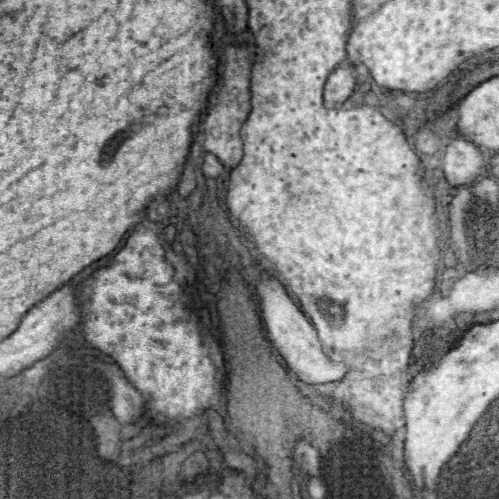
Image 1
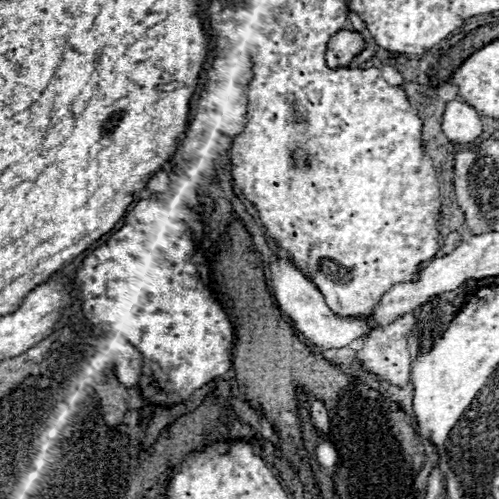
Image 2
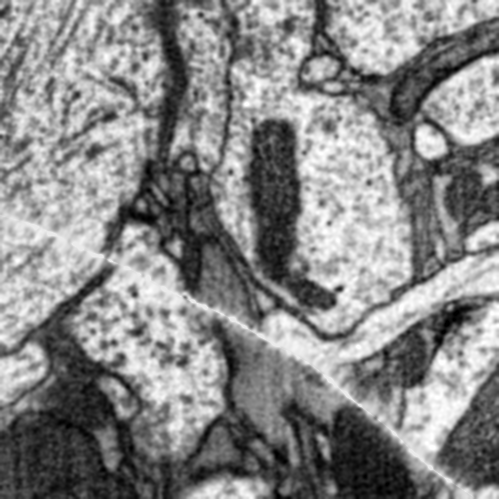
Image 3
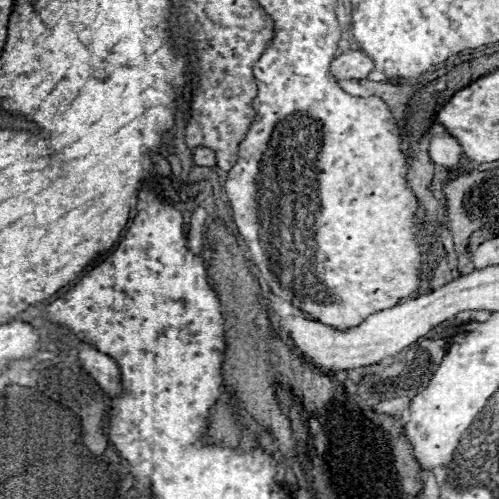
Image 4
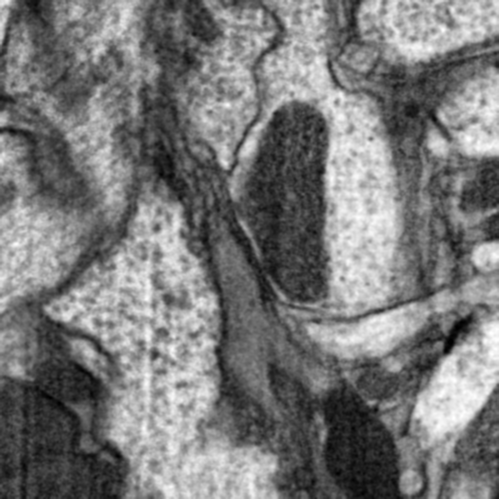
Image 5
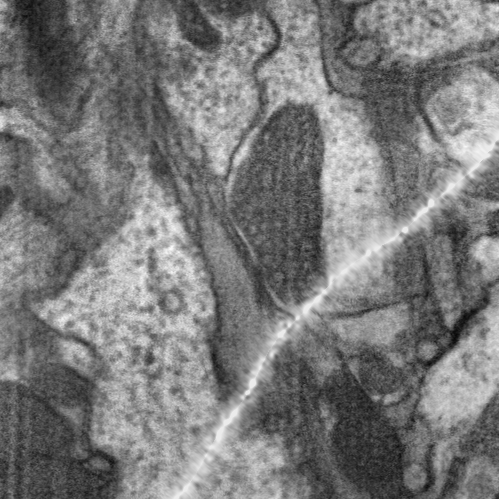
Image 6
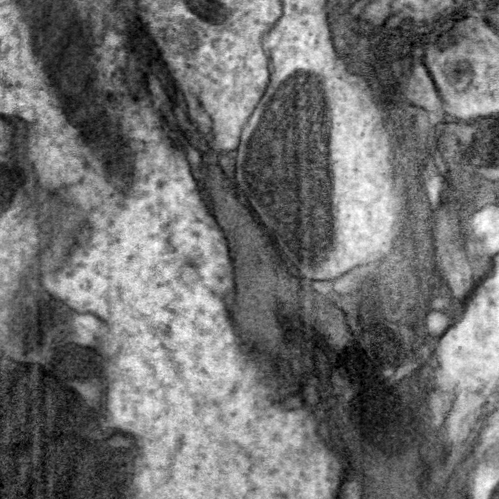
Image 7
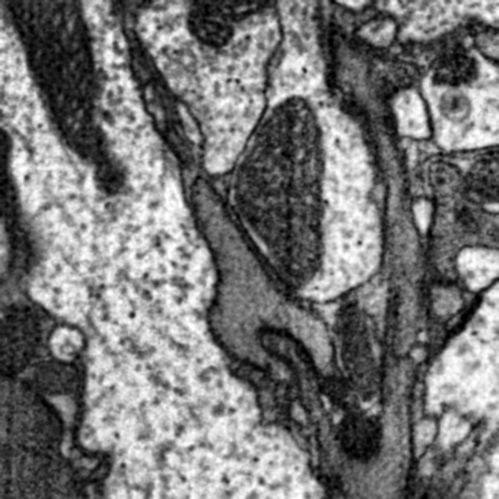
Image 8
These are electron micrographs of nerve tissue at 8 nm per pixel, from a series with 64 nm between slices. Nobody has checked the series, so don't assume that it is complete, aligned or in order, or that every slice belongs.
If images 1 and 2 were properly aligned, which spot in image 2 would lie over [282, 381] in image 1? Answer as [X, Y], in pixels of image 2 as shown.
[289, 348]

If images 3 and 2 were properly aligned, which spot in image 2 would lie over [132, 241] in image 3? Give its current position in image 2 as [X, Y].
[149, 211]

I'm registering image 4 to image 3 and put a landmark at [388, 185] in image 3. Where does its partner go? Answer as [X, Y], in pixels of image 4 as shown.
[406, 193]

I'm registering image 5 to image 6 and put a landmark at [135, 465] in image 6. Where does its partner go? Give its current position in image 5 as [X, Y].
[139, 460]

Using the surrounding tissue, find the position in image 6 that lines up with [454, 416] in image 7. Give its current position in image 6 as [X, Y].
[439, 445]

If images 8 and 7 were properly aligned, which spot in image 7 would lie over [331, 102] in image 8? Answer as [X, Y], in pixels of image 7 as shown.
[334, 74]

